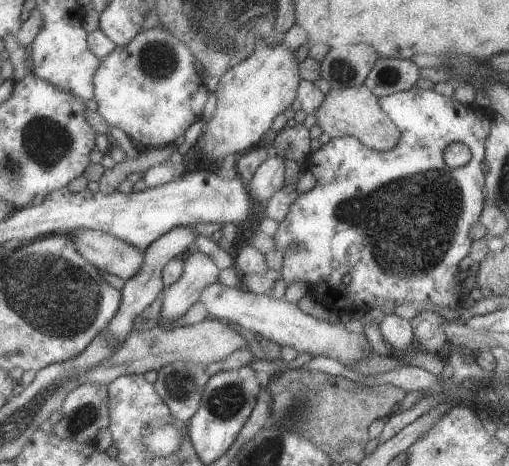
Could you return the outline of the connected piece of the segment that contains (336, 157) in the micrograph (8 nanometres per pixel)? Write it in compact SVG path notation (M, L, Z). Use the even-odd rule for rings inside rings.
M417 86L401 93L381 96L378 98L378 102L400 129L399 143L393 149L377 152L376 150L369 150L357 137L344 135L343 137L332 138L327 144L323 144L320 150L310 153L307 169L316 177L316 185L307 192L299 193L298 197L291 203L285 219L279 223L273 236L276 249L283 253L282 268L278 272L285 283L291 284L298 281L305 283L309 291L314 293L315 299L319 303L338 313L365 313L371 308L380 308L390 301L395 302L395 305L419 303L426 306L432 305L435 308L439 307L442 310L447 308L459 311L463 304L460 297L466 295L463 292L463 282L460 282L459 277L457 277L460 268L459 263L463 260L463 257L469 255L473 243L473 239L469 237L469 229L471 229L473 223L480 220L486 200L483 164L486 155L486 141L492 124L492 114L479 106L464 105L453 95L444 96L434 90L425 90ZM451 143L463 143L463 145L469 147L472 157L467 165L457 168L447 167L443 153ZM345 275L351 275L351 282L348 285L343 283Z

